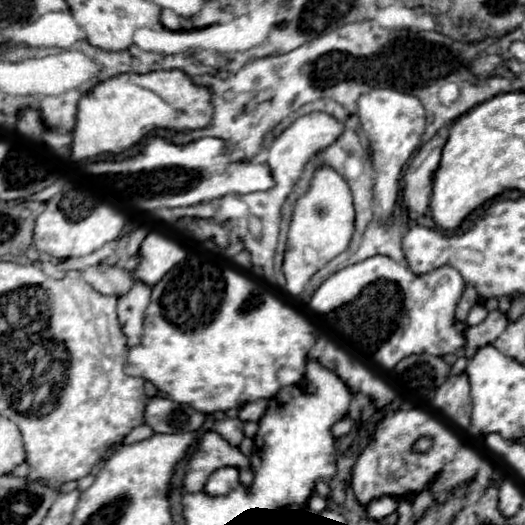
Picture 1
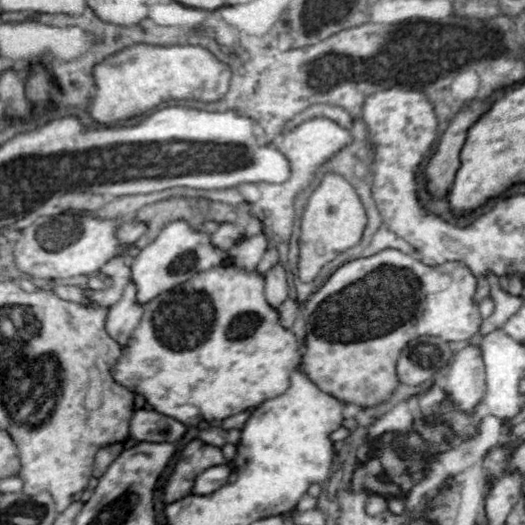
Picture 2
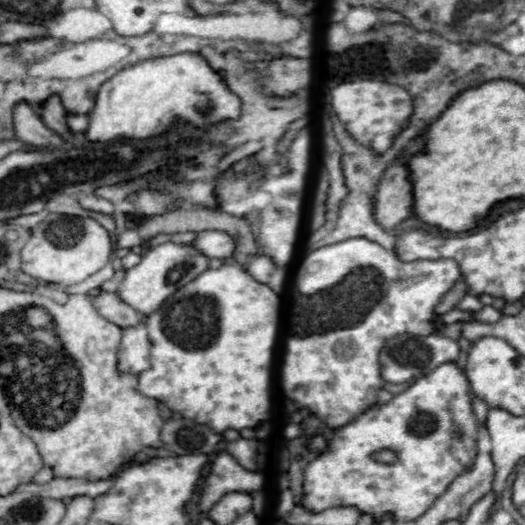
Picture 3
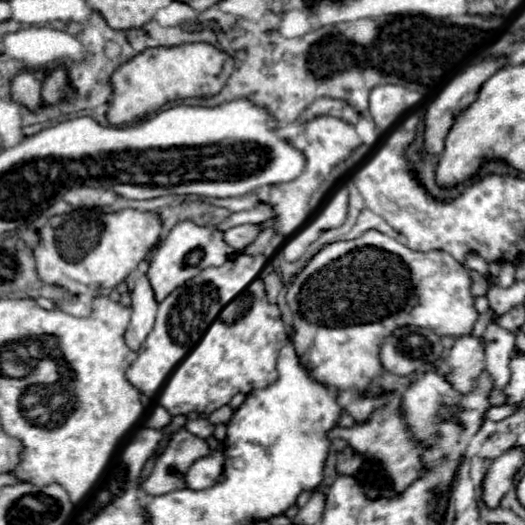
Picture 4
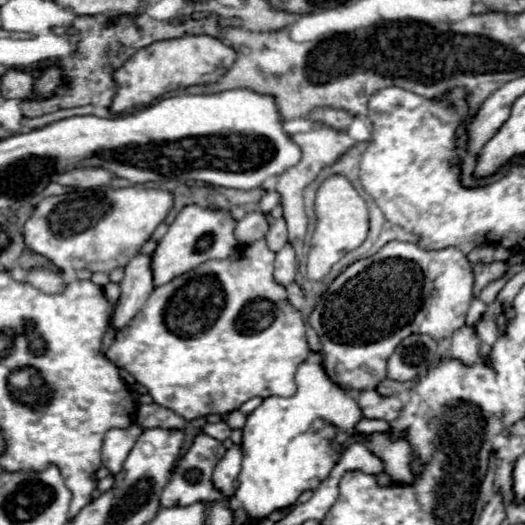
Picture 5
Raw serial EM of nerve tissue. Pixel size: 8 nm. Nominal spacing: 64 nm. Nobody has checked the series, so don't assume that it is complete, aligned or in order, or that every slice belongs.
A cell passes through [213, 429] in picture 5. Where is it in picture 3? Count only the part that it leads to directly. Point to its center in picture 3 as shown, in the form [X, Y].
[245, 451]

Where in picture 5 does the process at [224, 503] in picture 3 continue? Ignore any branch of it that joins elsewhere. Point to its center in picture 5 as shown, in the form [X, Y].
[226, 472]

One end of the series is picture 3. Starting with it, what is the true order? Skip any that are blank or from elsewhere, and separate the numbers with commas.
3, 1, 2, 4, 5

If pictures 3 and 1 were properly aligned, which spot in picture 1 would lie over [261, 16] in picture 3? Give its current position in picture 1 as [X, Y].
[234, 30]

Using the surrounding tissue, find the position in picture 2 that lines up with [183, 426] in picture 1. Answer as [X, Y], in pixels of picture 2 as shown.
[170, 439]

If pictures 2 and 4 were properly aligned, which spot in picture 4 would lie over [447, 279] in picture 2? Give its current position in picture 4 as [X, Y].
[434, 269]

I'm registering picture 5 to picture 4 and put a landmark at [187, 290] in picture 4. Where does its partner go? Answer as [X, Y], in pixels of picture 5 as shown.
[186, 284]

